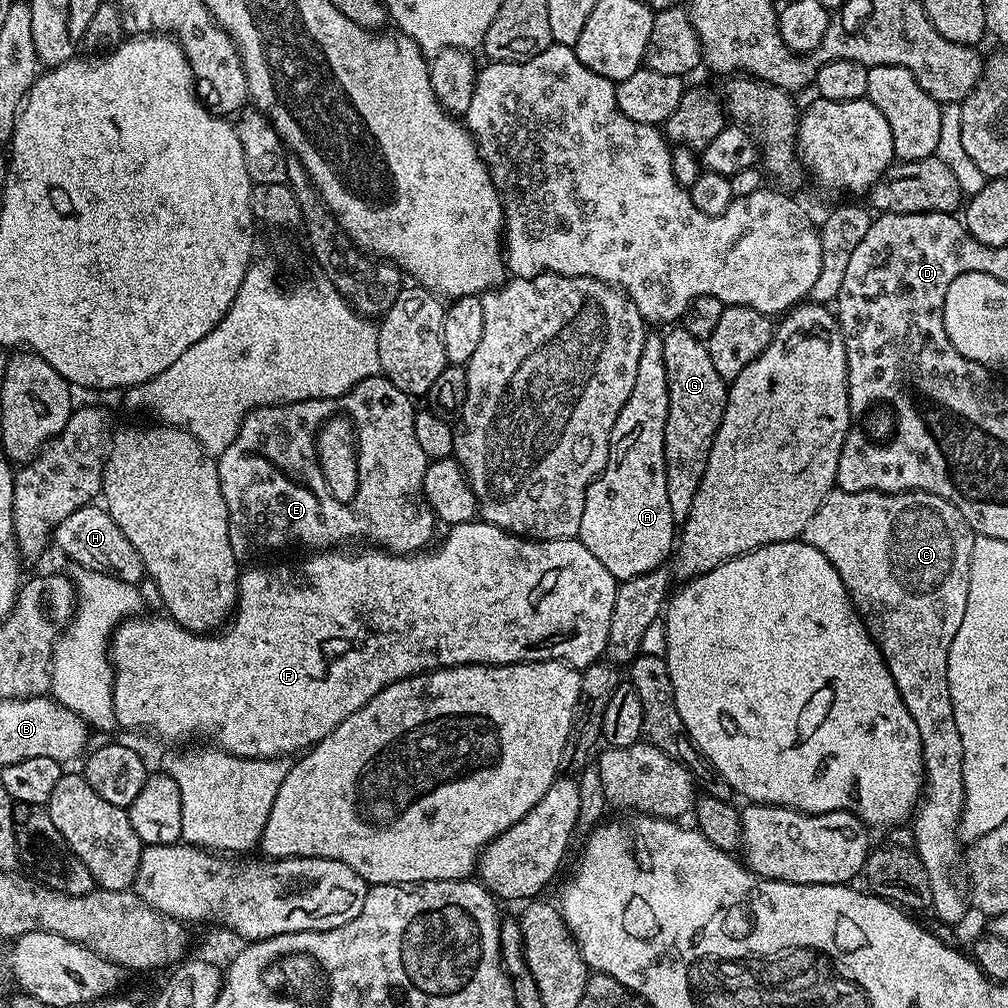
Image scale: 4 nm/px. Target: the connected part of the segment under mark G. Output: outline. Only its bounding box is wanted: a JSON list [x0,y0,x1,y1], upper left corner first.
[663,326,728,522]

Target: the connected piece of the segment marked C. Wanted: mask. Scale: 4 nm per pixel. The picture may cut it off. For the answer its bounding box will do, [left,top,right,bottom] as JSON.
[802,490,976,924]

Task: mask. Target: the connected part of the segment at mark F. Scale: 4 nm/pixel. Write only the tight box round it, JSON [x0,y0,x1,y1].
[110,519,618,760]

